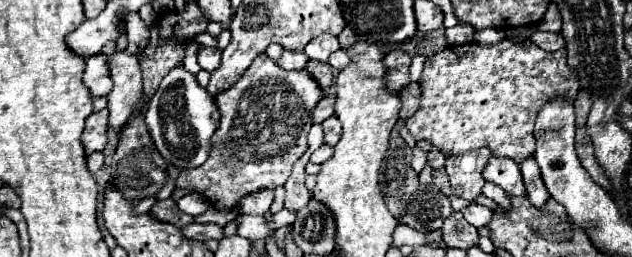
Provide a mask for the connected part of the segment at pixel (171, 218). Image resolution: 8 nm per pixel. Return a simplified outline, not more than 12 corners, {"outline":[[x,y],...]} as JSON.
{"outline":[[174,199],[156,201],[148,215],[176,227],[194,221]]}

